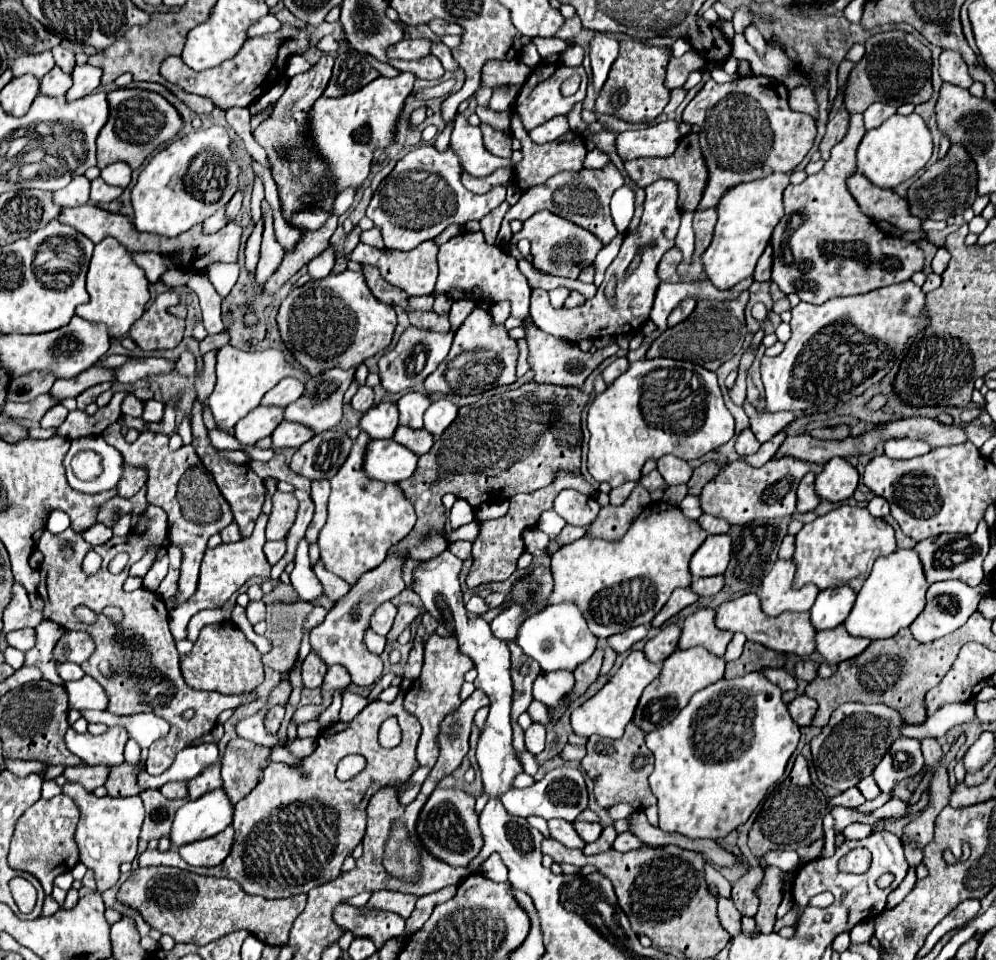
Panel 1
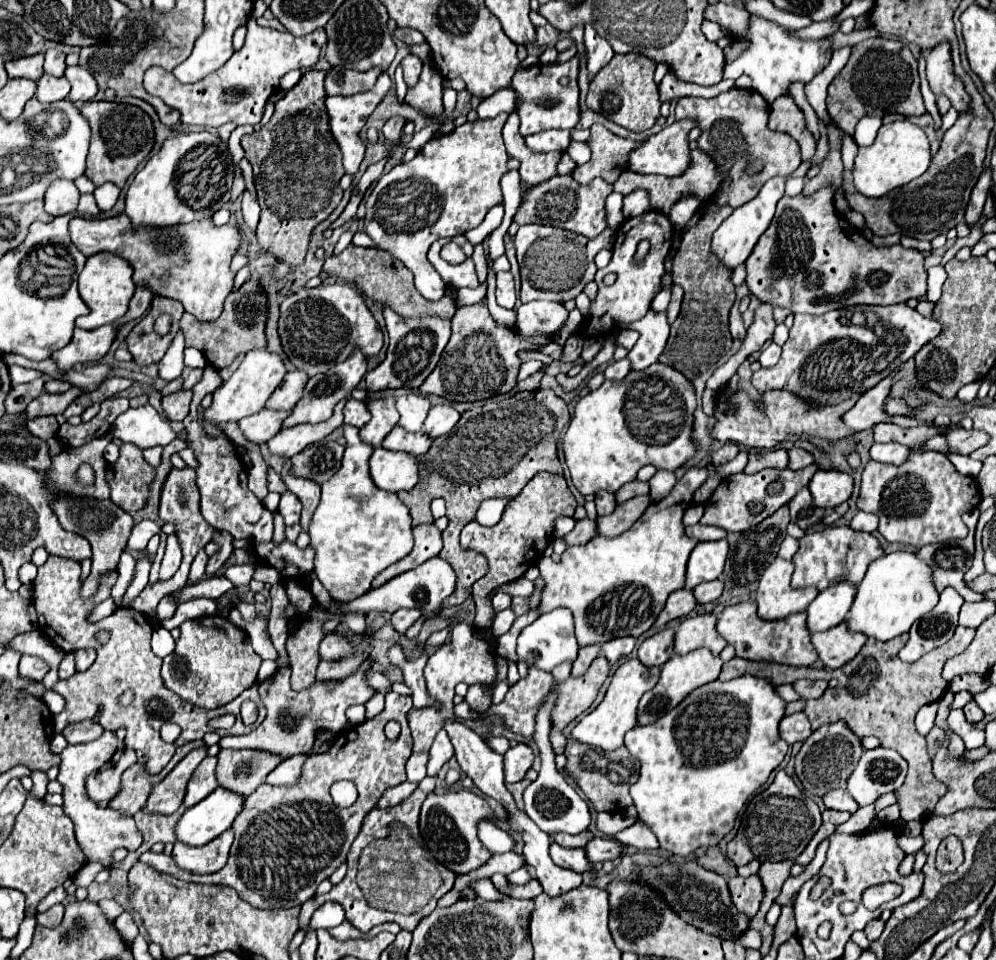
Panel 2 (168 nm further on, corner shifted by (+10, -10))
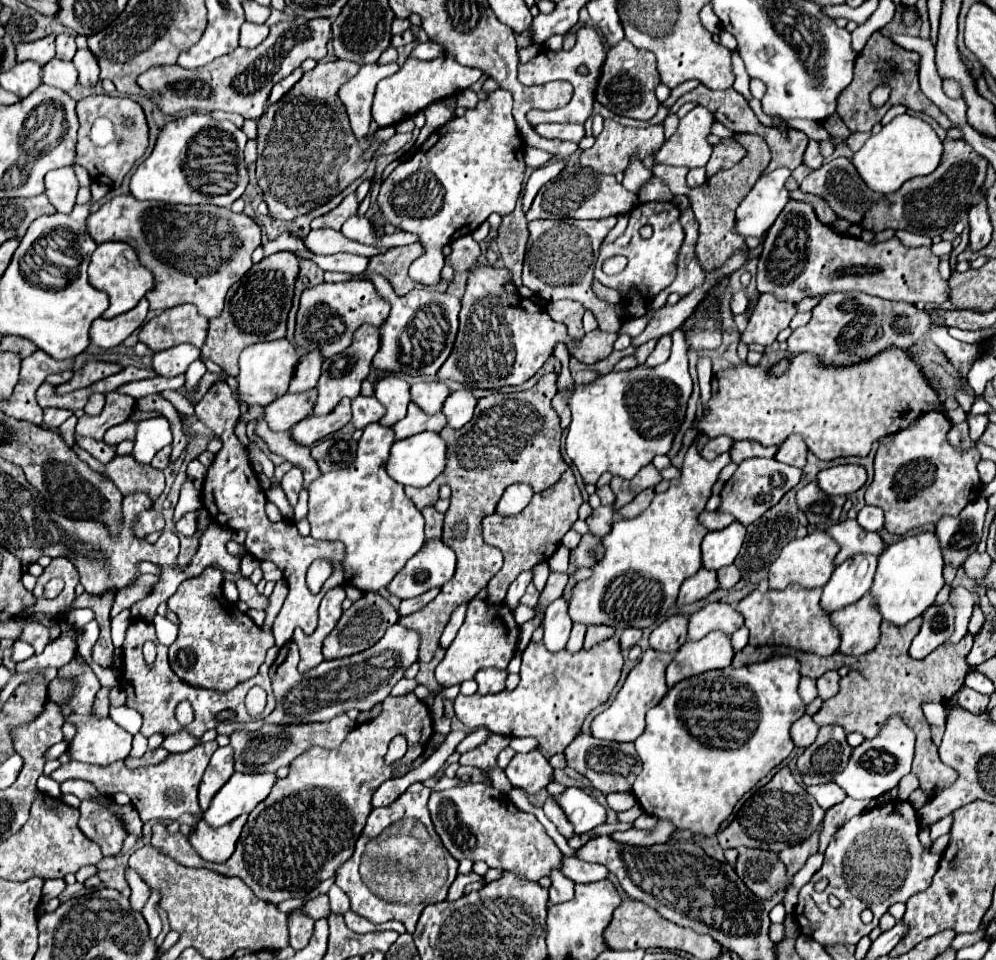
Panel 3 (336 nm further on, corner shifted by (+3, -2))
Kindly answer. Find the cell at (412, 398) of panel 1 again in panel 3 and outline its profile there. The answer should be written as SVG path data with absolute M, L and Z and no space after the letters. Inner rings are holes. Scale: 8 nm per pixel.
M418 382L410 386L410 398L416 406L420 406L420 410L424 410L426 414L436 414L442 410L442 404L448 396L448 388L444 382Z

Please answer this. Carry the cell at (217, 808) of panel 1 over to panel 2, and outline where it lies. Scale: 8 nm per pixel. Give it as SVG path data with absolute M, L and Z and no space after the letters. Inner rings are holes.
M217 788L197 806L189 808L179 824L177 824L177 838L191 846L203 846L231 828L233 820L241 814L245 804L245 796L235 794L227 788Z

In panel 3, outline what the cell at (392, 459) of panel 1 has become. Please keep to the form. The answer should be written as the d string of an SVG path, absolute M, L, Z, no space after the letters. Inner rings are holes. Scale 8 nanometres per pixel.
M422 432L394 442L386 472L404 486L424 488L444 470L444 460L446 444L440 434Z

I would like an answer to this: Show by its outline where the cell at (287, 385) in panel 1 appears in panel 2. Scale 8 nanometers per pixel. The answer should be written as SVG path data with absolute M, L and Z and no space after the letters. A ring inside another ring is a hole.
M293 370L287 372L287 376L283 378L281 386L277 386L277 390L273 392L273 396L267 402L267 408L273 410L293 410L293 406L301 400L303 388L307 384L307 374L303 370Z

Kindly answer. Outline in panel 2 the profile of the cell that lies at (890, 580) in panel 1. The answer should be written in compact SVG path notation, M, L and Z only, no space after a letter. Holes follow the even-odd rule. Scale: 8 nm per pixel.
M897 550L871 562L863 582L859 584L855 602L849 612L849 630L863 632L877 640L891 640L903 632L909 632L911 624L925 616L937 604L939 594L933 584L931 568L917 558L915 552Z

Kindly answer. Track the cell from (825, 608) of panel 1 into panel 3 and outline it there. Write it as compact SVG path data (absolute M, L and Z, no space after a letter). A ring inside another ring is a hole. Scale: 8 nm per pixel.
M858 554L840 564L822 592L822 610L832 614L854 602L858 602L872 586L878 558L870 554Z

